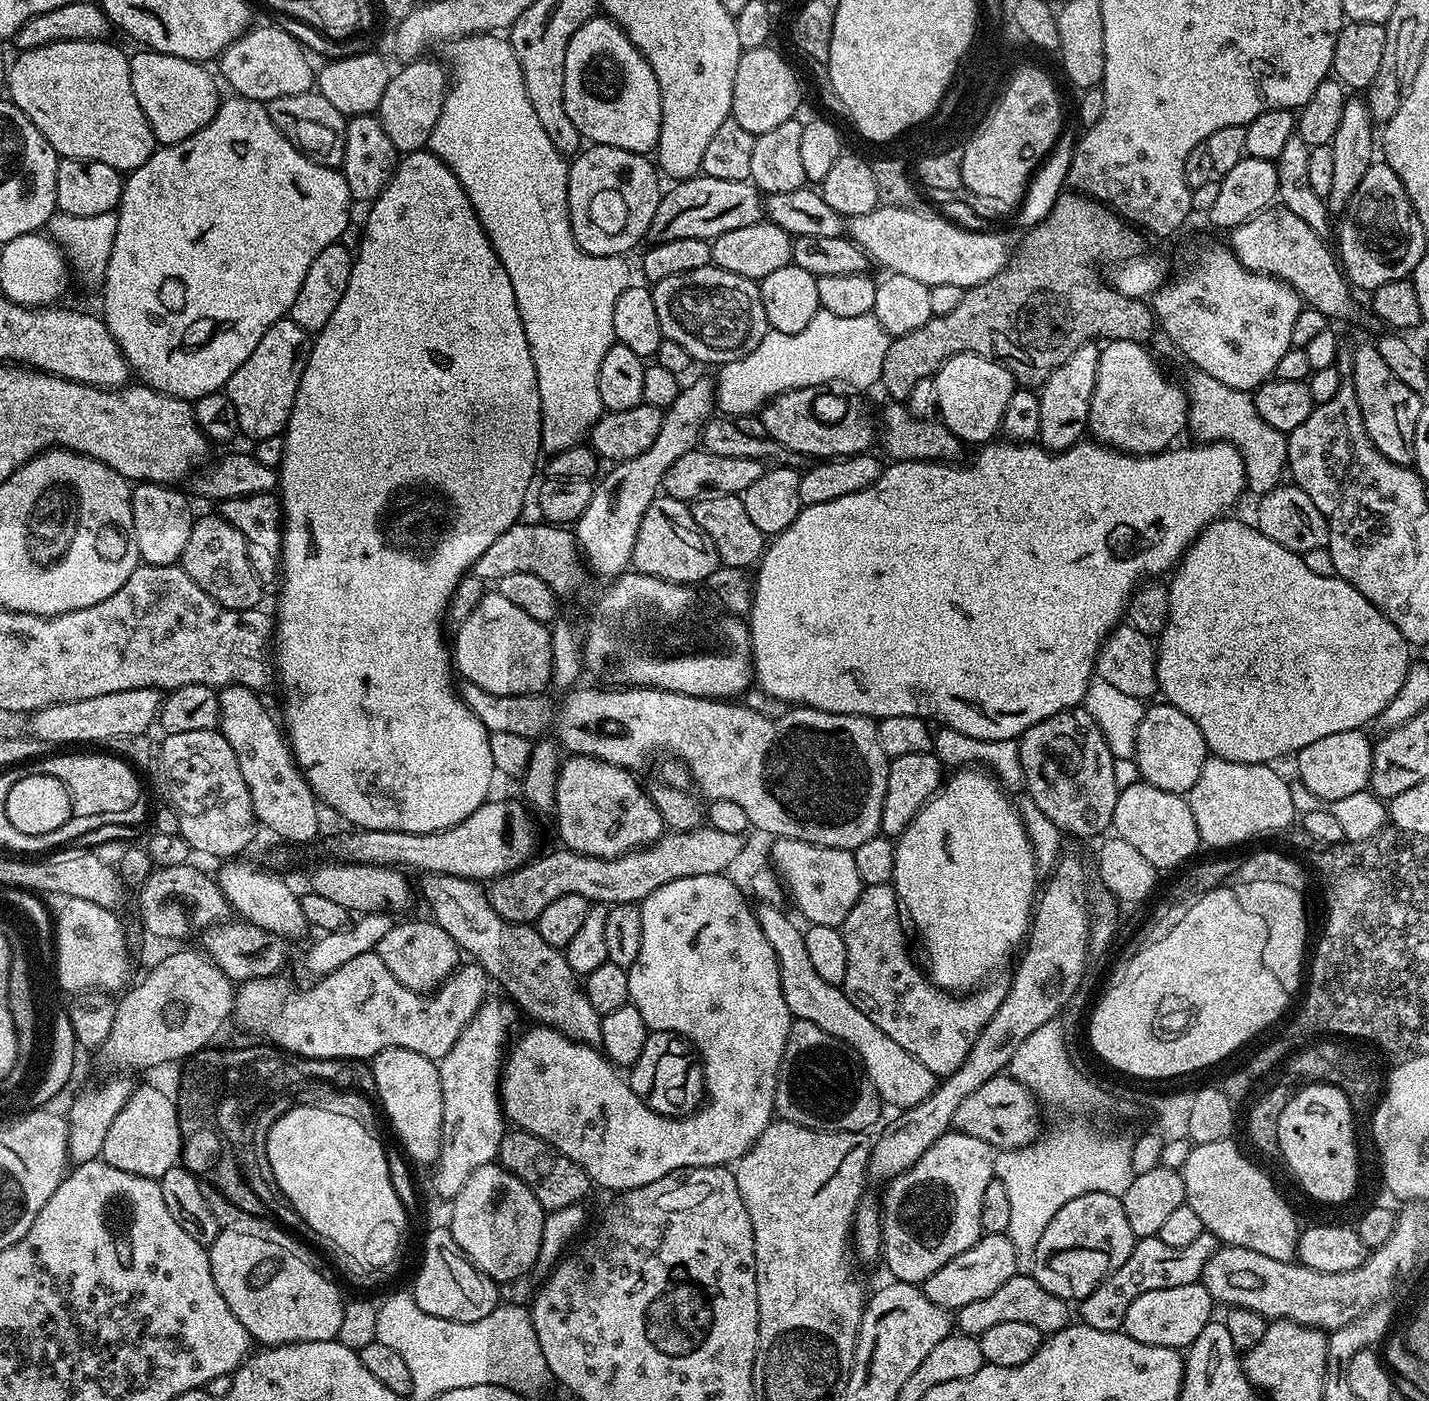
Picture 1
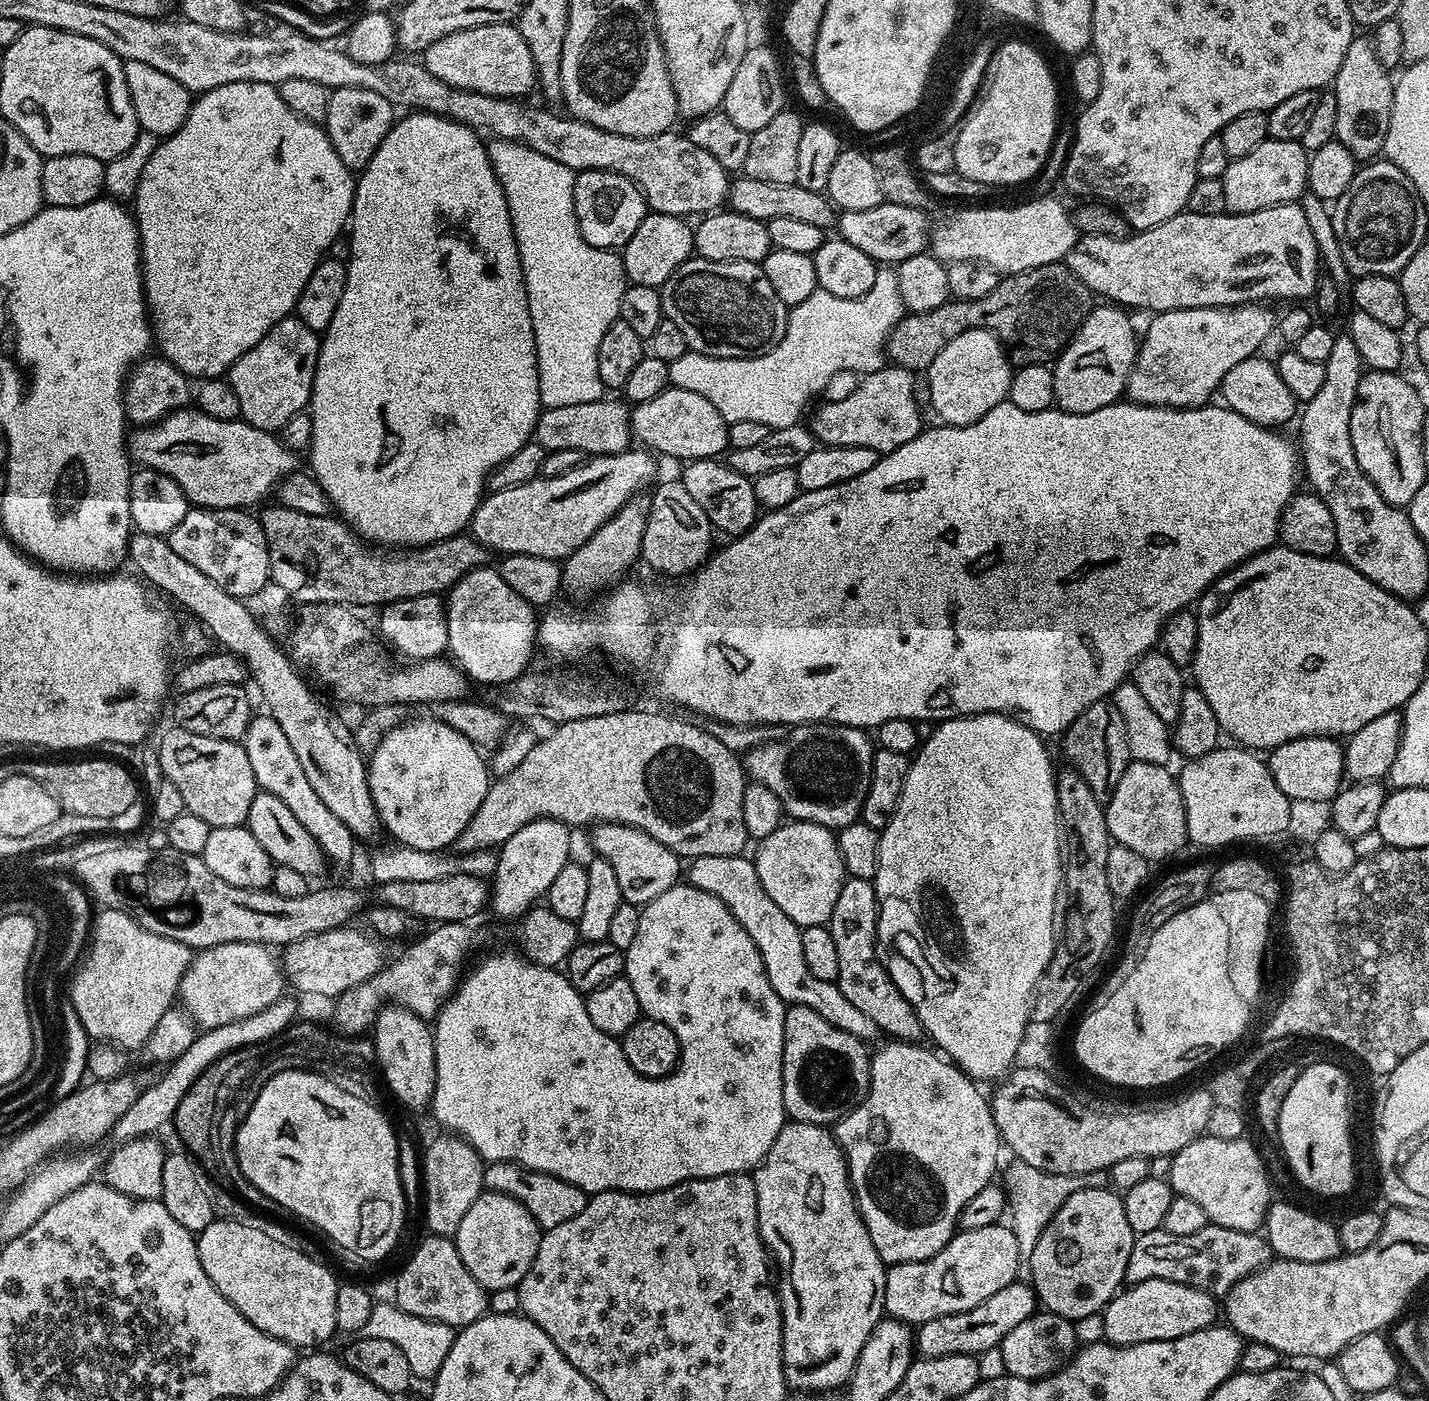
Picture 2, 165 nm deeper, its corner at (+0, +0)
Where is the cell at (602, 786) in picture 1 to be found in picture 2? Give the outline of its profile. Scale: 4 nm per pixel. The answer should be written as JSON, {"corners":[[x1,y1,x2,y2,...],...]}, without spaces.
{"corners":[[597,824,591,832,592,848,596,851,593,853,610,864,627,903,637,906,649,904,658,898,658,894,666,894,666,890,670,890,681,879,681,857,662,846,662,842,656,838,650,838,650,834,625,824]]}

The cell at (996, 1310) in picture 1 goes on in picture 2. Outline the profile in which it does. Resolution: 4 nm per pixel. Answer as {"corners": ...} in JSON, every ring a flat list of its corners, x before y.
{"corners":[[1017,1282,1002,1286,1002,1290,990,1294,986,1302,978,1302,970,1310,958,1314,942,1314,942,1318,930,1318,930,1322,919,1325,914,1332,914,1352,917,1357,942,1358,942,1354,970,1354,983,1357,983,1352,999,1349,1002,1338,1026,1322,1038,1310,1038,1301,1031,1283]]}

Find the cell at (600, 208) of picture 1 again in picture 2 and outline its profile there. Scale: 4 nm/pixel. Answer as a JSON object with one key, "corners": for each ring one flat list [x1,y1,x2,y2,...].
{"corners":[[617,172,579,173,574,186,574,210,582,238,586,238,590,246,609,250,623,249,624,244,634,238,634,230,638,230,642,218,650,211,636,184]]}

